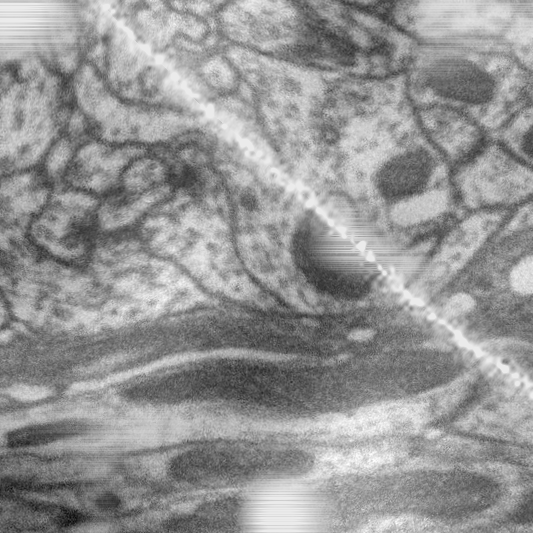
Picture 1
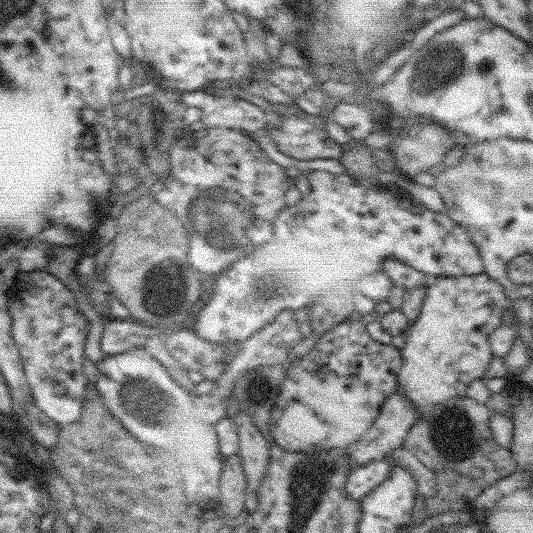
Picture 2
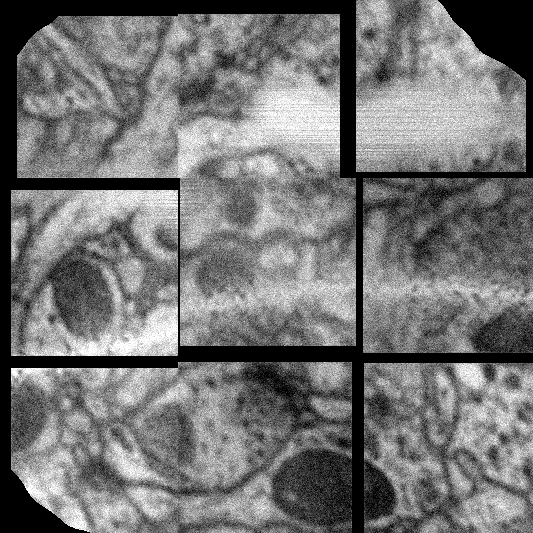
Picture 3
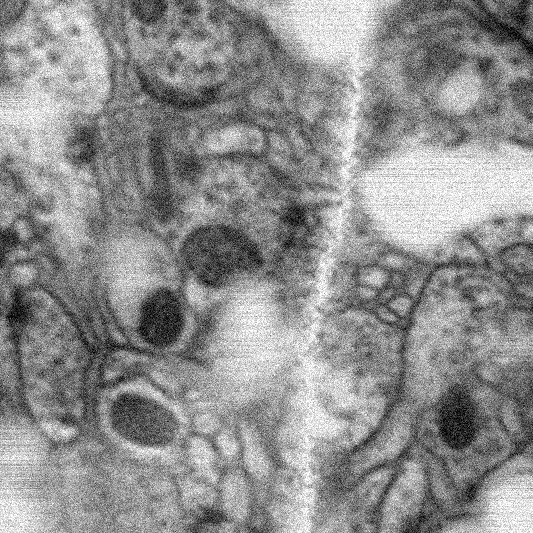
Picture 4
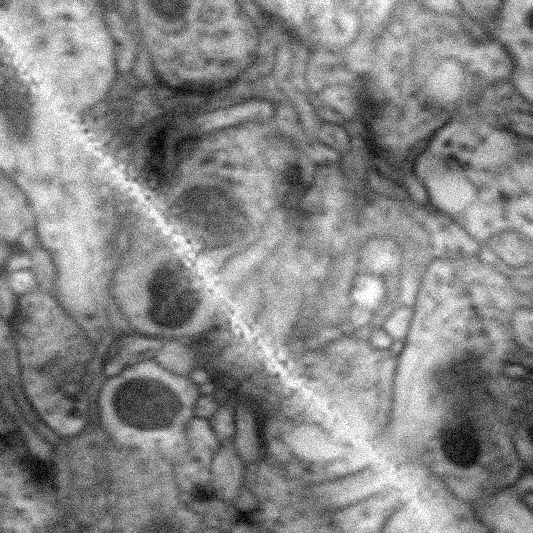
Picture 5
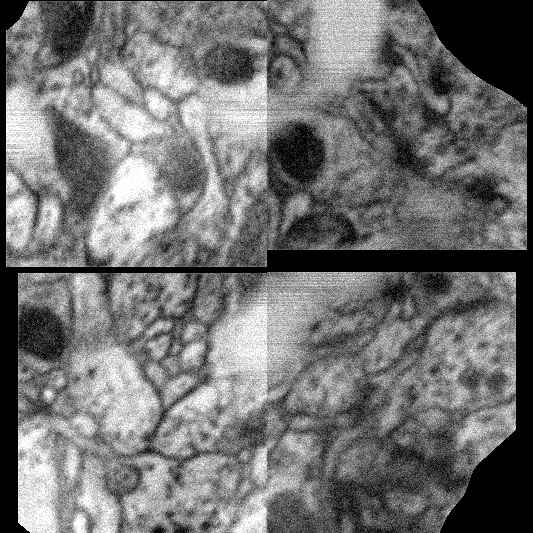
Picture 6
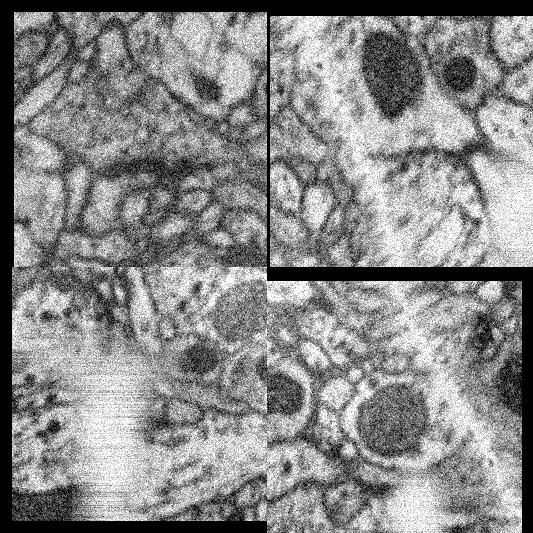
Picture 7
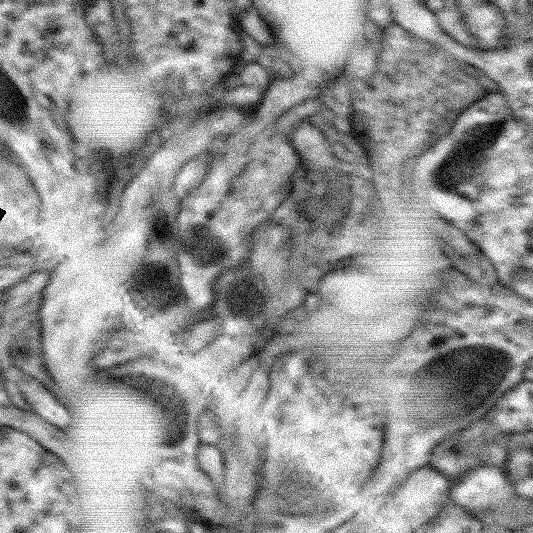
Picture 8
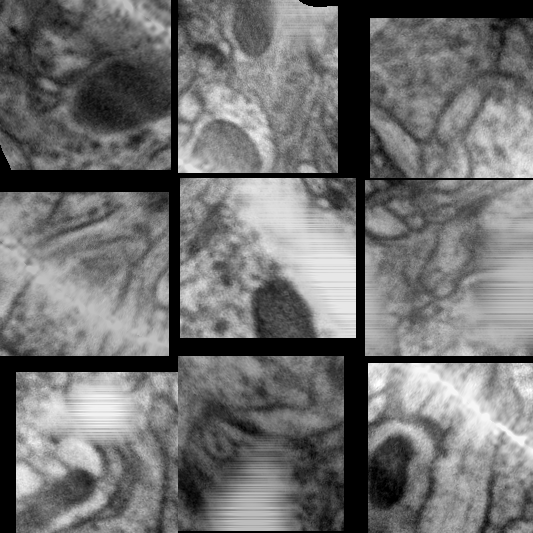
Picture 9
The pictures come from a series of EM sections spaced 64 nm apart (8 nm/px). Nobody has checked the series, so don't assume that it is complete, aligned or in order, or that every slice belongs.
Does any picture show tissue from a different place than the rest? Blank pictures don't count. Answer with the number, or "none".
1

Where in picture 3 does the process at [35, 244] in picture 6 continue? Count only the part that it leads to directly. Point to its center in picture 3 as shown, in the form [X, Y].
[156, 505]

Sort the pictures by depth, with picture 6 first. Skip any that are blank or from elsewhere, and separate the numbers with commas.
6, 2, 4, 5, 7, 9, 8, 3

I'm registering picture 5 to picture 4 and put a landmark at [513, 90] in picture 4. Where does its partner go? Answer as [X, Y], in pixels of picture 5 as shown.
[492, 87]

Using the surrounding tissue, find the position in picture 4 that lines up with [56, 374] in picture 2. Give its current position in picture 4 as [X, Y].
[57, 399]

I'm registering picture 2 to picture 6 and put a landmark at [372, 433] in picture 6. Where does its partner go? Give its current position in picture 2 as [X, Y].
[304, 81]

